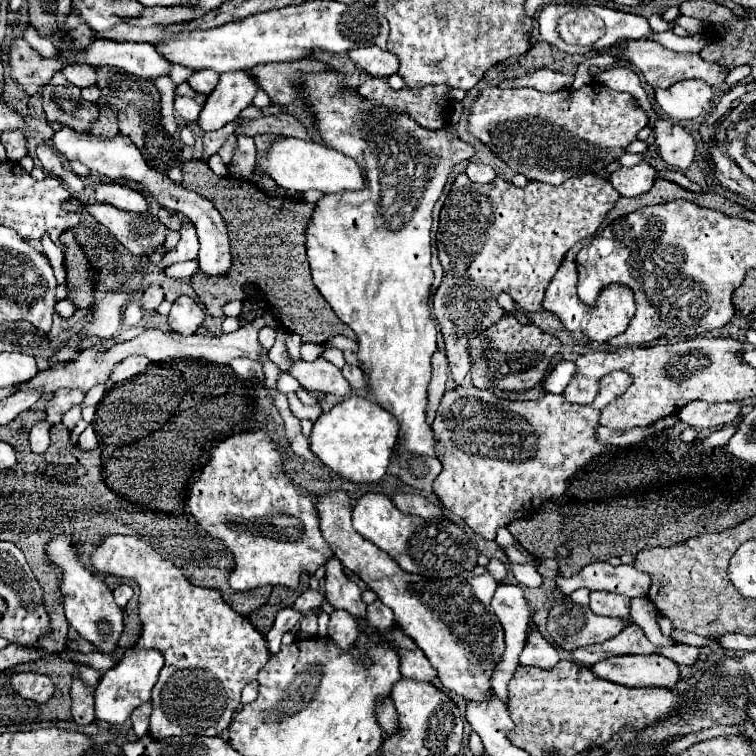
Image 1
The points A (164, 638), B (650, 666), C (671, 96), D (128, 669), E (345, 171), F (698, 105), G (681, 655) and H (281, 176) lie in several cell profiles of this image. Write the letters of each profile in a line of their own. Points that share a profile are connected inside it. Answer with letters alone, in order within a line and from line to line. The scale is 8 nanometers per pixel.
A
B
C F
D
E H
G

